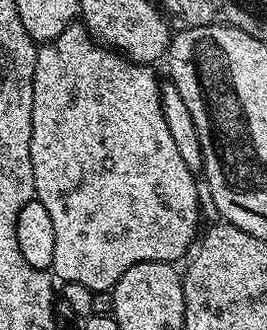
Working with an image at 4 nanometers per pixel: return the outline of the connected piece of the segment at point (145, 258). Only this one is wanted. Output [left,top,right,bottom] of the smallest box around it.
[31,22,199,293]

